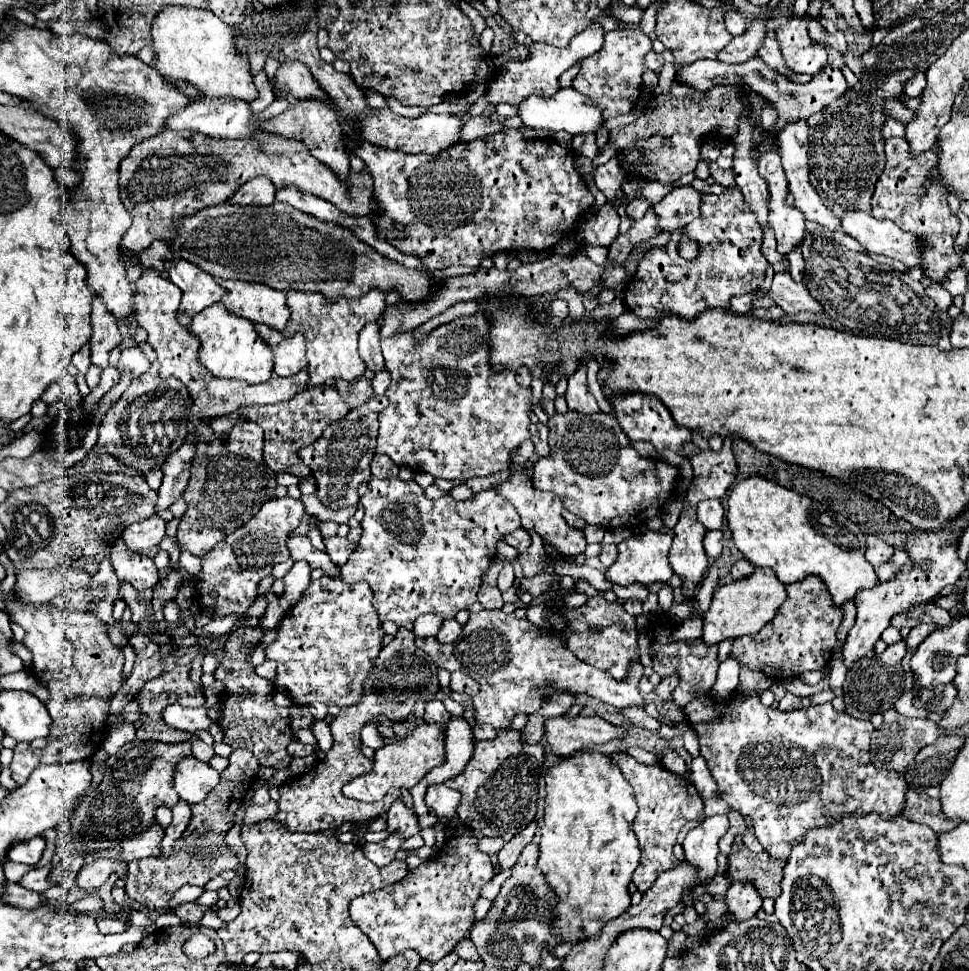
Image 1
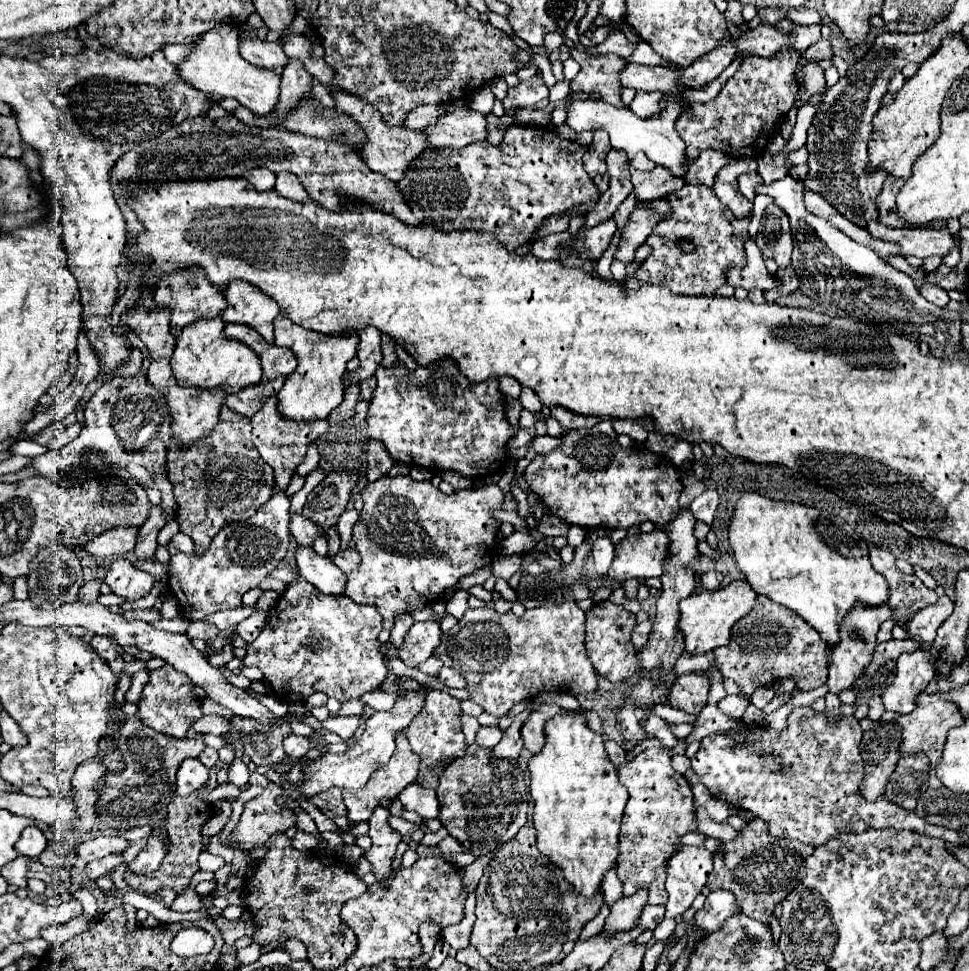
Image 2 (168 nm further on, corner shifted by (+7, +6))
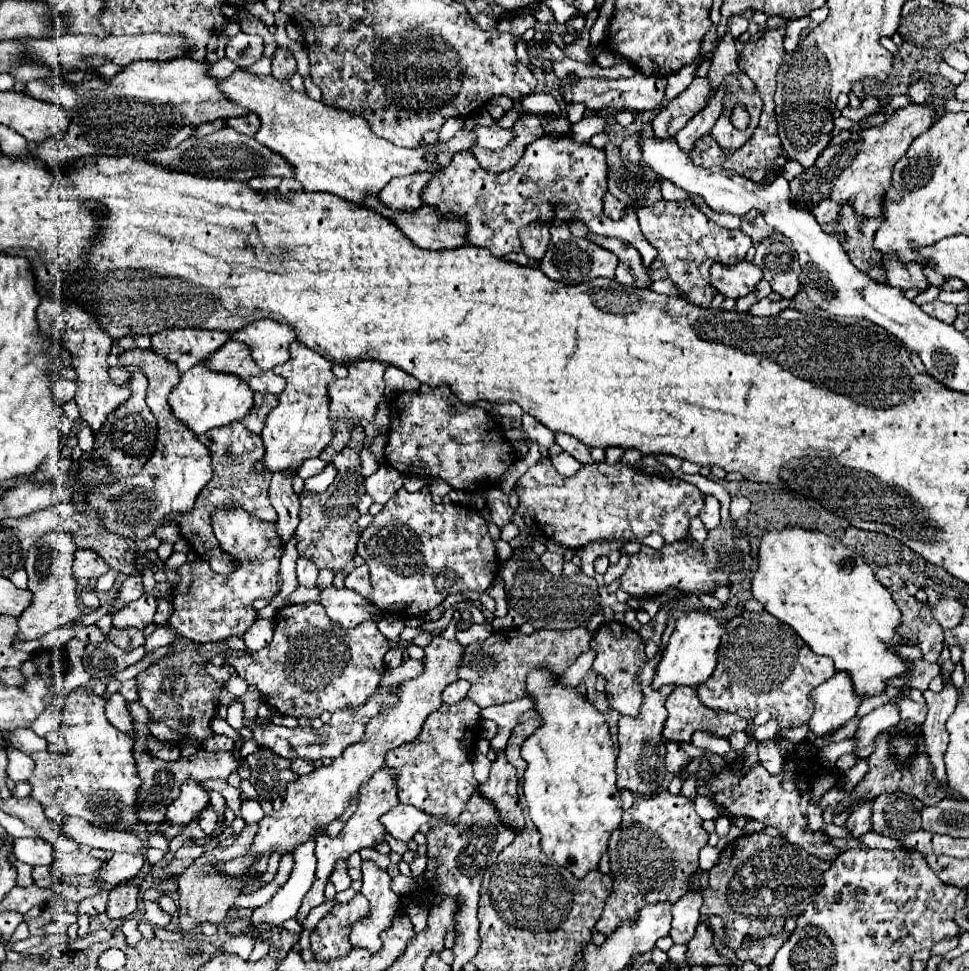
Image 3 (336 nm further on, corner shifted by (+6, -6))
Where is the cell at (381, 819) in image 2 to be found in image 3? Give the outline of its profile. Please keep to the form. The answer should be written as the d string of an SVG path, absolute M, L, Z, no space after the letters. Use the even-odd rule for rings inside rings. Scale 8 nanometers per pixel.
M363 861L363 887L361 893L369 899L371 911L365 919L357 921L351 931L353 947L367 947L369 951L381 949L379 933L391 925L393 915L399 907L399 897L391 889L391 875L373 861Z

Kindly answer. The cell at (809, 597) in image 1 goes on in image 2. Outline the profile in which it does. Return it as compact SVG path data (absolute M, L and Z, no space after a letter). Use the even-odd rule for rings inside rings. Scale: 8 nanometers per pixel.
M758 597L754 609L738 619L732 627L730 641L722 649L714 651L714 667L722 677L730 677L738 687L740 695L750 699L752 693L760 687L772 685L778 679L792 677L798 691L810 691L826 683L828 677L828 659L826 643L816 629L806 625L794 611L776 605L768 597Z

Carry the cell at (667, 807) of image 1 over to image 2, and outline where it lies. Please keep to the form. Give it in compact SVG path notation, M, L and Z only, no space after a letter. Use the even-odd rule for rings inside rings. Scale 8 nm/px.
M650 747L638 755L634 755L624 767L618 769L620 783L628 789L630 799L624 807L622 815L622 829L618 837L618 861L616 861L616 871L622 881L622 895L630 897L638 889L648 891L648 903L650 905L664 905L668 901L668 893L664 889L666 881L666 863L668 859L680 849L680 839L686 833L696 831L696 811L694 811L694 799L692 799L692 789L690 783L686 781L684 775L680 775L670 765L670 751L666 747Z

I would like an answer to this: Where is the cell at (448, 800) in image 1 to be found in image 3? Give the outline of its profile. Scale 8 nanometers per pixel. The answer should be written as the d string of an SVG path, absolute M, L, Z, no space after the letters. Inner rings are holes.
M399 803L397 807L393 807L383 819L381 823L385 825L387 833L391 833L393 837L401 839L401 841L409 841L413 839L413 835L421 829L421 825L425 825L429 821L427 813L423 813L421 809L415 809L411 805L403 805Z

